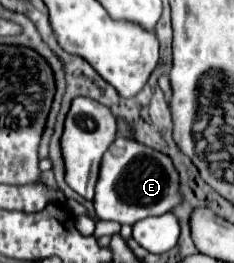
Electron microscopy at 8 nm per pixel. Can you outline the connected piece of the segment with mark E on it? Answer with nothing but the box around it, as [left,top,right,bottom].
[95,136,183,226]

